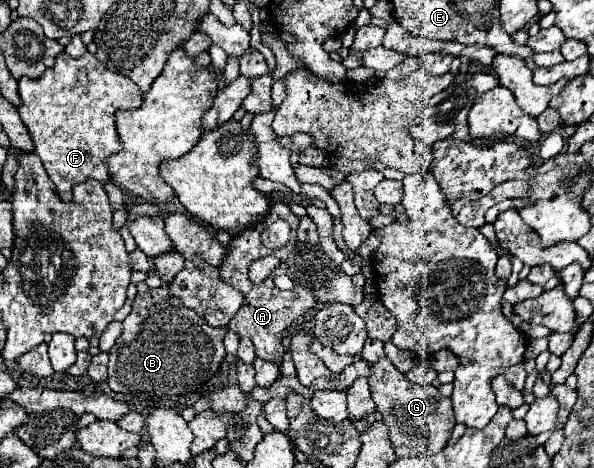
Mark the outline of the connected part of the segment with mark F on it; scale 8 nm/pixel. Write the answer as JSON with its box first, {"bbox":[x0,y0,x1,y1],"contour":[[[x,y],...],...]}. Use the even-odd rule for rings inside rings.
{"bbox":[17,52,143,202],"contour":[[[61,52],[57,56],[55,66],[45,70],[41,78],[21,78],[19,94],[23,106],[19,106],[17,112],[21,114],[23,124],[31,132],[31,138],[35,142],[35,154],[39,154],[49,178],[55,182],[61,200],[71,202],[71,188],[77,182],[97,178],[101,184],[107,184],[111,180],[105,162],[109,156],[121,152],[123,148],[119,142],[119,134],[115,130],[115,110],[141,106],[143,94],[137,84],[133,84],[129,78],[117,72],[107,70],[91,52],[85,52],[81,58],[71,58],[69,54]]]}

